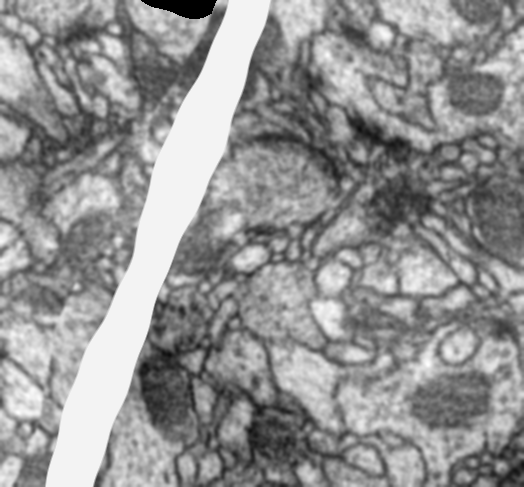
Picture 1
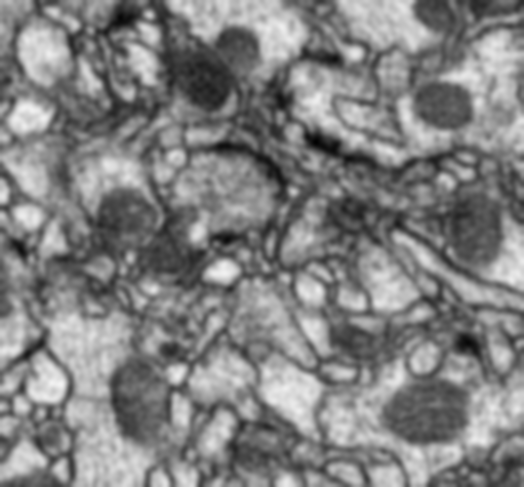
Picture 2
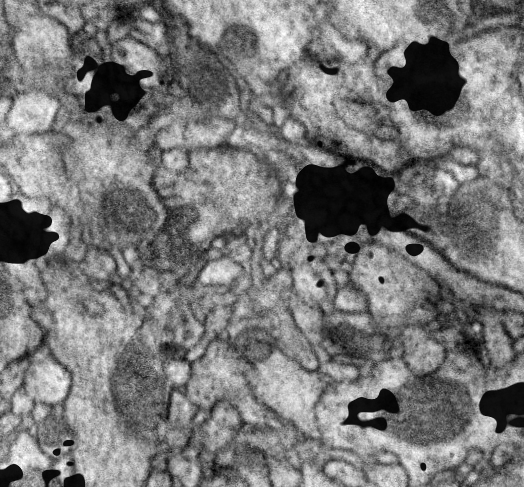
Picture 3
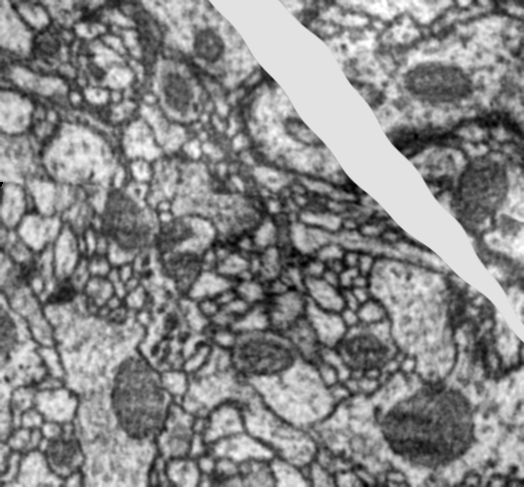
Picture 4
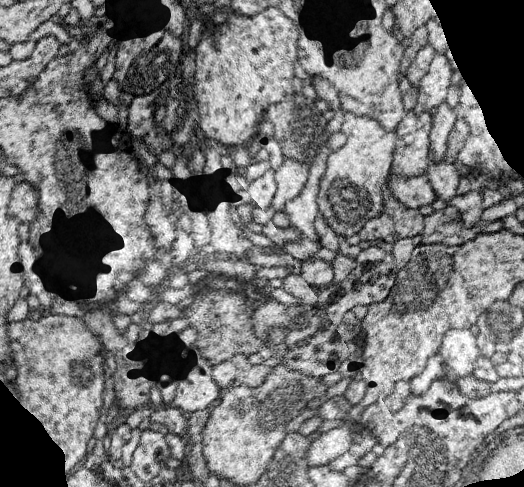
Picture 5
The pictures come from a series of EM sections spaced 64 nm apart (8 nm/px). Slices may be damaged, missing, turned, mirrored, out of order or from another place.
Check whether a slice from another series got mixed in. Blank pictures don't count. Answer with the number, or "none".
none

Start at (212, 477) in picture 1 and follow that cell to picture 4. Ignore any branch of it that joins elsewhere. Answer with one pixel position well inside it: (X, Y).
(184, 474)

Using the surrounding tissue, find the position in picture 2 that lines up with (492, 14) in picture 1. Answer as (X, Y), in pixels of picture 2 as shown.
(457, 22)

